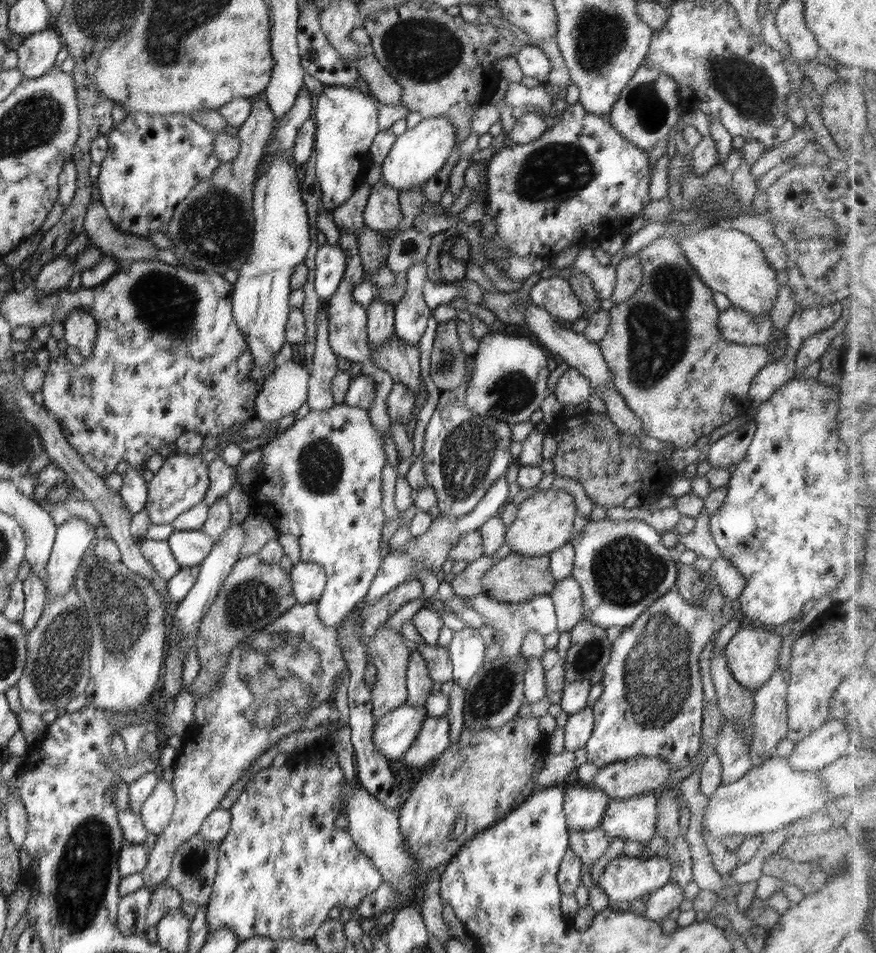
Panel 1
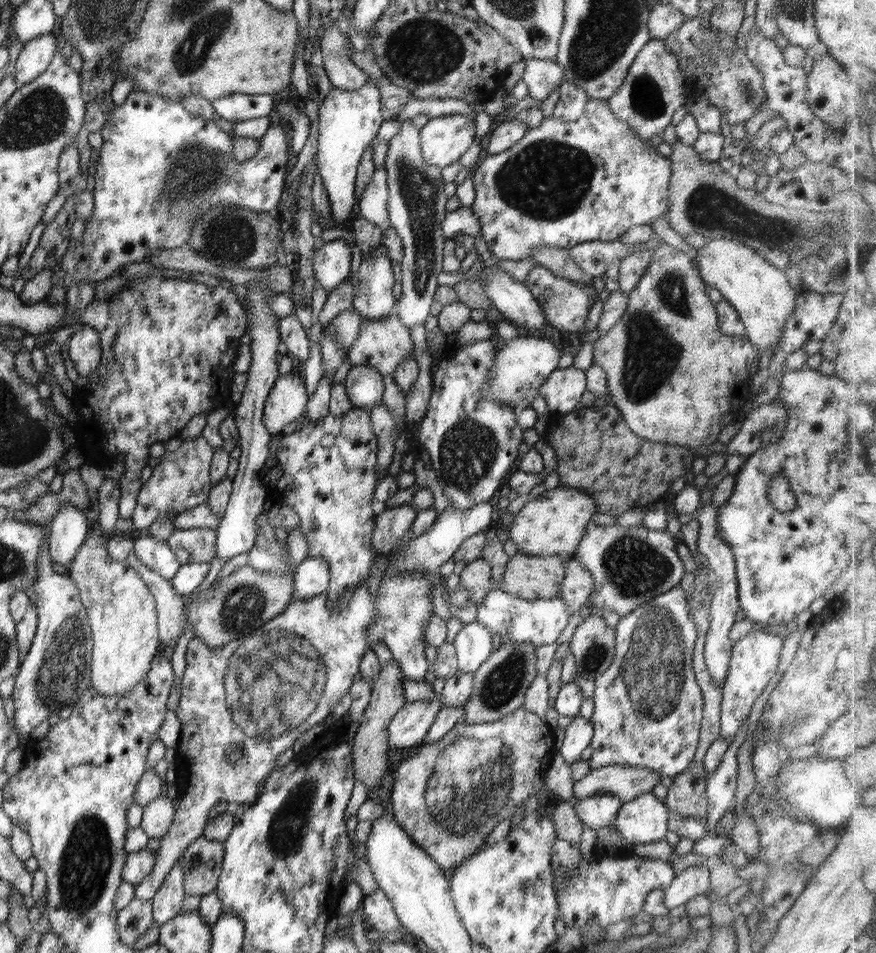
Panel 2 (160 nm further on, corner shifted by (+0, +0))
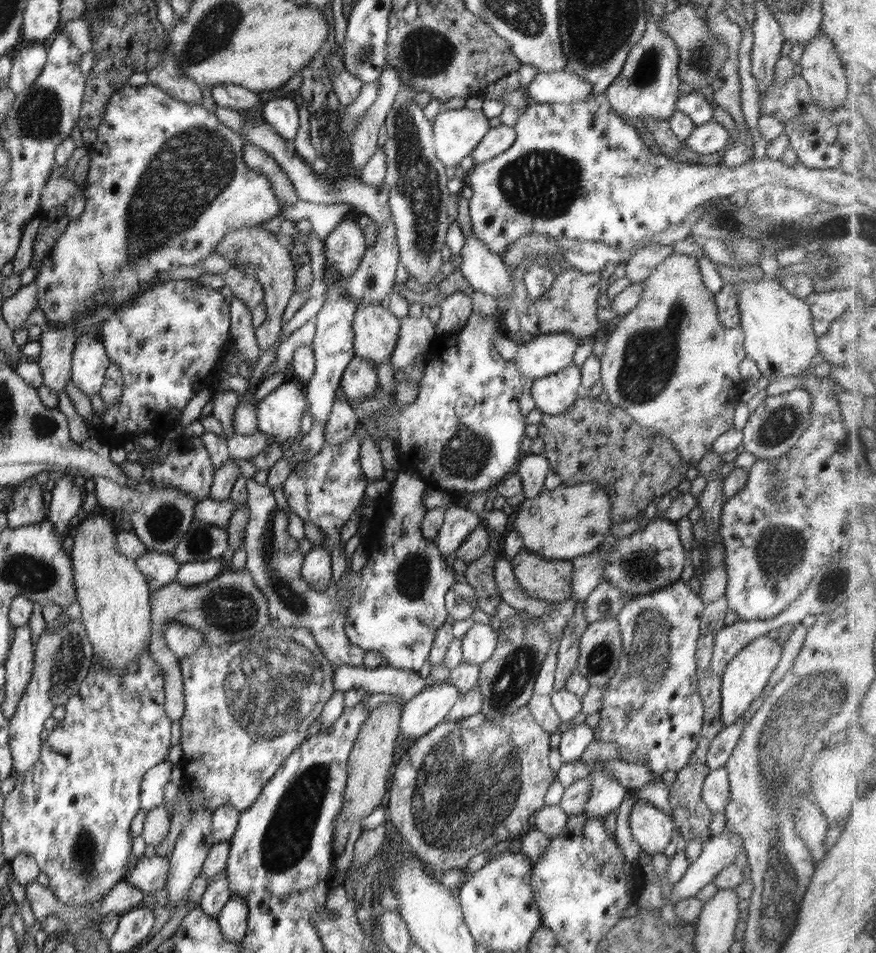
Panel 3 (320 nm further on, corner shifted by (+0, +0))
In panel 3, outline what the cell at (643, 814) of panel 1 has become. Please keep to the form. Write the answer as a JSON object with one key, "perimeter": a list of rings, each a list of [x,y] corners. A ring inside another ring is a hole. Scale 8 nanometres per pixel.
{"perimeter":[[[638,799],[631,807],[629,827],[642,853],[663,854],[668,844],[677,839],[671,816],[647,800]]]}

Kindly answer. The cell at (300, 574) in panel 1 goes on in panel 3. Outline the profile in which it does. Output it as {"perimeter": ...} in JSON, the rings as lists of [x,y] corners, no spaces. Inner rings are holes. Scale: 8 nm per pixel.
{"perimeter":[[[320,546],[312,547],[303,556],[301,573],[310,588],[326,590],[332,580],[331,553]]]}

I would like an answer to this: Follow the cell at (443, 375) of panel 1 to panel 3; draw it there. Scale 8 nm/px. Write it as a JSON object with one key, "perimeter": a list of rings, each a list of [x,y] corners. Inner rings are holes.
{"perimeter":[[[463,292],[445,296],[438,305],[441,308],[441,317],[435,324],[436,334],[458,332],[466,324],[470,313],[473,311],[471,297]]]}

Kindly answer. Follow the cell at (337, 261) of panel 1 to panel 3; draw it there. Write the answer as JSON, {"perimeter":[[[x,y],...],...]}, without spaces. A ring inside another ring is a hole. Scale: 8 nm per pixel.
{"perimeter":[[[354,218],[343,221],[323,240],[326,256],[326,269],[340,276],[352,276],[367,250],[362,227]]]}

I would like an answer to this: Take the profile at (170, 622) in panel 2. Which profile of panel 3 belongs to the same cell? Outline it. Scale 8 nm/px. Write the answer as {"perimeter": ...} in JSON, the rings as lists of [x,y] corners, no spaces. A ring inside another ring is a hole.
{"perimeter":[[[169,622],[163,631],[168,648],[178,659],[188,656],[191,652],[196,652],[201,644],[207,642],[199,630],[179,622]]]}

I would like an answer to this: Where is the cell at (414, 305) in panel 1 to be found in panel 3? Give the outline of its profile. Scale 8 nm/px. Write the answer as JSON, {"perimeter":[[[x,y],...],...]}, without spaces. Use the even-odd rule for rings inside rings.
{"perimeter":[[[401,83],[392,109],[384,125],[387,139],[384,147],[387,156],[387,173],[384,183],[389,186],[389,203],[397,230],[399,262],[404,264],[409,276],[420,284],[430,281],[442,264],[442,250],[449,220],[446,207],[450,201],[448,176],[444,163],[436,156],[433,124],[426,118],[423,108],[414,102],[417,90]]]}

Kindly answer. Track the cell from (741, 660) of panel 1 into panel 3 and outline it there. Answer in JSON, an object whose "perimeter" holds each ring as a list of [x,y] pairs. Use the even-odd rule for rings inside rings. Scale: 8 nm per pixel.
{"perimeter":[[[766,635],[750,641],[728,664],[721,675],[721,711],[720,718],[731,725],[742,718],[750,705],[759,697],[770,680],[772,671],[781,659],[782,643]]]}

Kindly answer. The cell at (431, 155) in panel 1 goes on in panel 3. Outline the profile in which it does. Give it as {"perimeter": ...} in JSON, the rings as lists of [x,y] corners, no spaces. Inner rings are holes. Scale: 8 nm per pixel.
{"perimeter":[[[466,107],[461,110],[442,110],[432,124],[435,153],[445,167],[458,166],[491,129],[489,119],[482,111],[469,110]]]}

